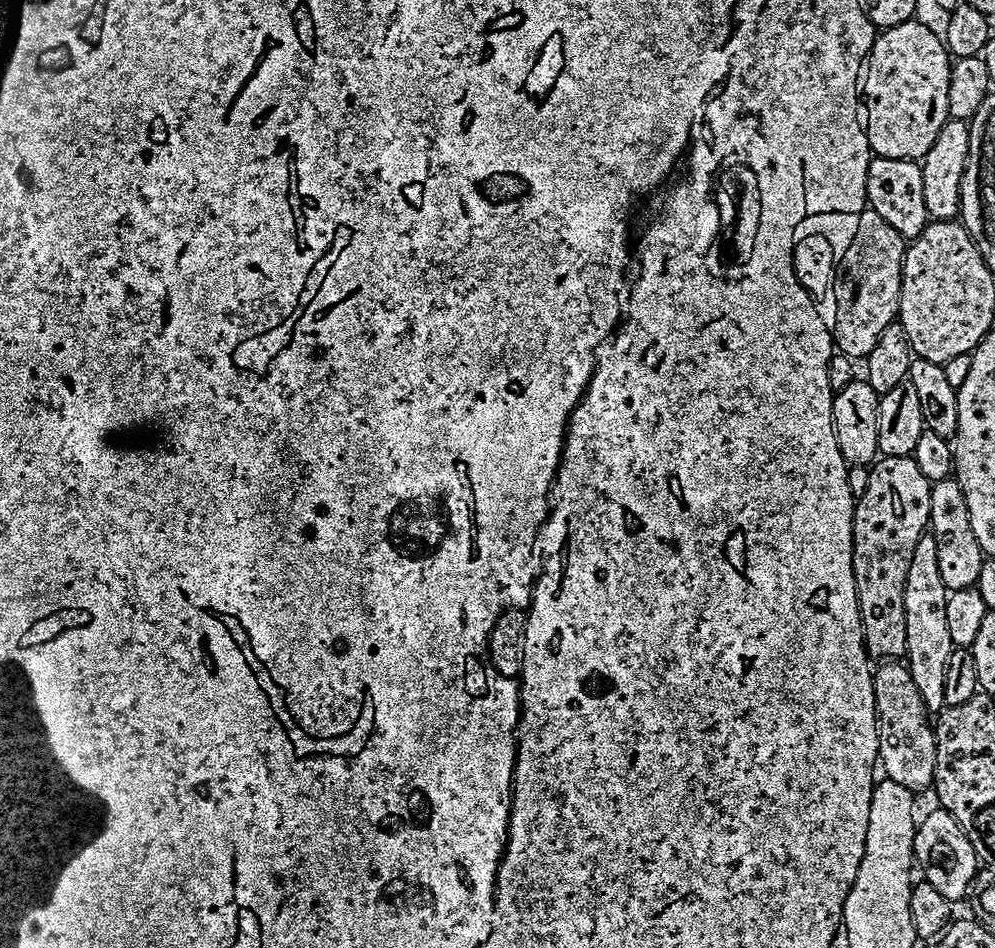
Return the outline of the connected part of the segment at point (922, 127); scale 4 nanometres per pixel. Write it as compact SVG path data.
M913 18L881 31L866 56L868 74L862 78L862 102L868 110L866 141L882 158L923 161L938 130L950 119L950 53L943 39L918 21Z

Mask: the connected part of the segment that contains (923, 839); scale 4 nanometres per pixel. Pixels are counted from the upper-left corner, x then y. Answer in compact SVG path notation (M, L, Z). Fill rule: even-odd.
M943 810L931 814L926 822L916 827L913 838L914 860L921 868L923 879L938 890L946 899L959 902L969 895L970 889L978 875L978 861L974 846L970 846L970 838L958 826L958 822L950 813Z

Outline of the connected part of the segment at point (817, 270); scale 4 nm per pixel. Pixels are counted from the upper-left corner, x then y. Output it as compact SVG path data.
M811 212L798 214L794 227L790 229L788 240L788 273L791 280L802 282L804 286L812 286L812 312L816 312L816 320L820 320L822 331L832 334L836 321L836 295L832 289L834 269L840 258L840 241L837 233L832 230L833 220L842 218L841 212Z

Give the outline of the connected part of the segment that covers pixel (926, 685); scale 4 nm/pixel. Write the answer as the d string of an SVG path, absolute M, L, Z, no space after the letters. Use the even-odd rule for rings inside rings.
M931 534L920 536L918 546L914 546L914 558L910 558L910 570L906 570L906 663L914 678L914 686L918 686L918 694L922 694L922 702L932 714L945 707L946 666L954 651L950 625L946 623L949 591L938 571L938 546L934 538Z

